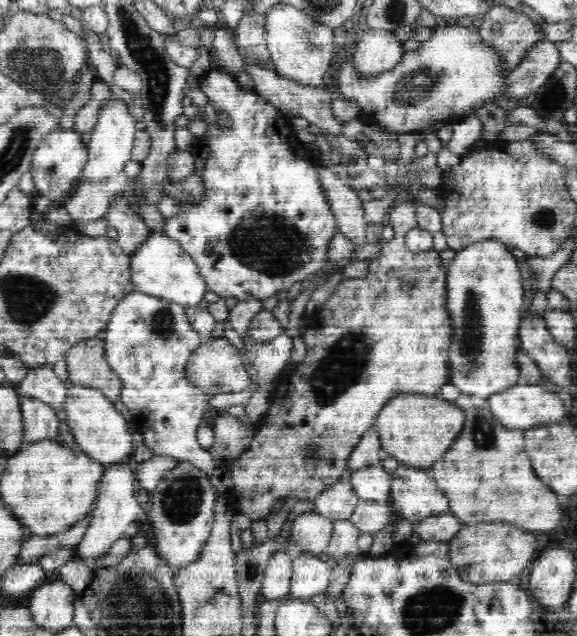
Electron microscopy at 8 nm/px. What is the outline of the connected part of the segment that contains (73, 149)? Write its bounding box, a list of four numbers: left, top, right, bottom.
[30,128,88,201]

